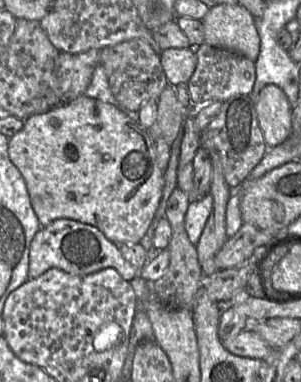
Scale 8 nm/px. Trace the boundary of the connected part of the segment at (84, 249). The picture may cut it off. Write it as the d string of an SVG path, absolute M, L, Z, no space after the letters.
M58 219L48 226L42 227L32 240L29 253L28 278L31 280L53 268L77 276L113 268L128 282L136 277L154 282L166 273L170 263L167 249L159 251L149 247L149 261L141 269L138 269L123 257L119 245L107 239L98 228L71 219Z

